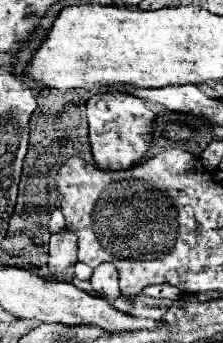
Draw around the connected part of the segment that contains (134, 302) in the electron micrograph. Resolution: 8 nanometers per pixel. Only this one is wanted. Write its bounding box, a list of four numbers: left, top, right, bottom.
[111,294,173,320]

